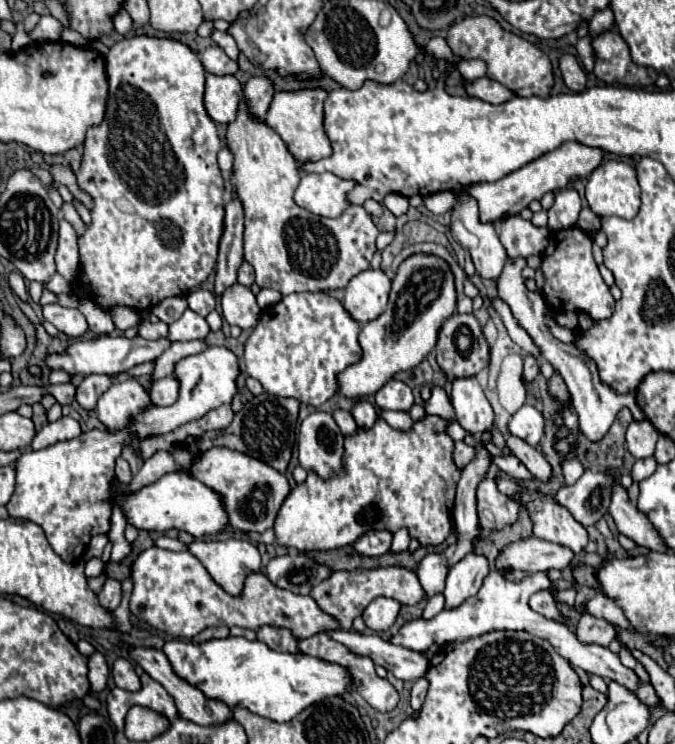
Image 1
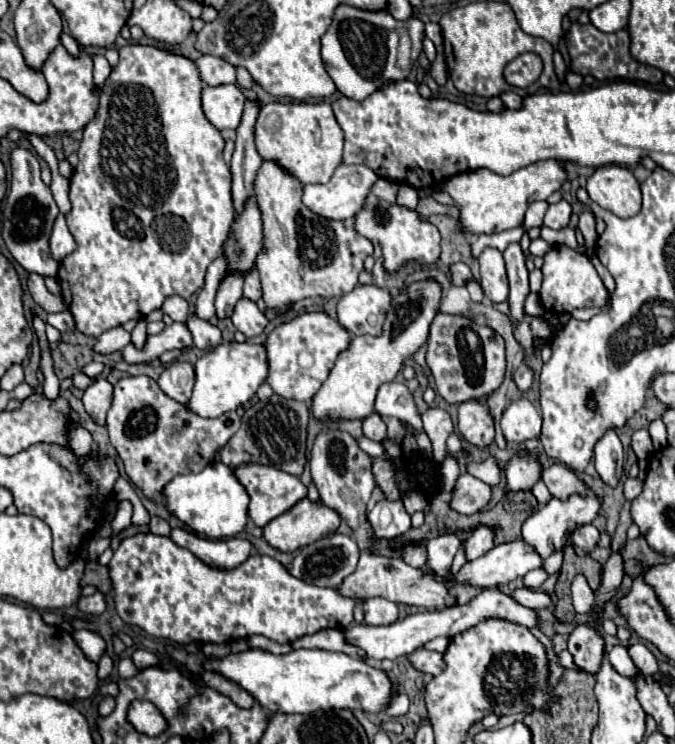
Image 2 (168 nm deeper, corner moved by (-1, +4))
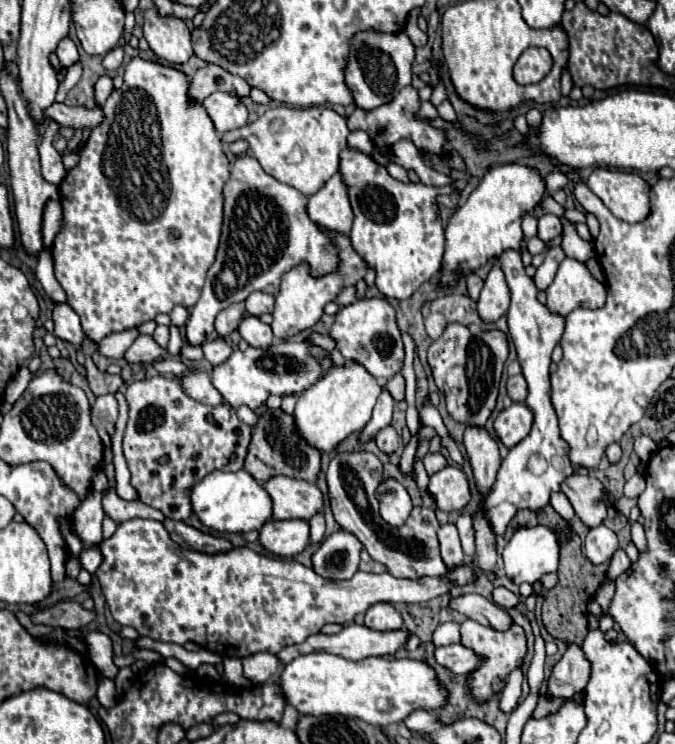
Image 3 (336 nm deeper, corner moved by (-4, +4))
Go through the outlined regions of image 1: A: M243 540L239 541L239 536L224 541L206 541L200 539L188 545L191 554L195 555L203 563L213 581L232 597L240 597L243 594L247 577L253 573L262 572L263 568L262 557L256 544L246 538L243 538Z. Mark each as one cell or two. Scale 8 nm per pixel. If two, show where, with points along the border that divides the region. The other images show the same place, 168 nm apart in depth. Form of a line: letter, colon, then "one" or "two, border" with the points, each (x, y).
A: one

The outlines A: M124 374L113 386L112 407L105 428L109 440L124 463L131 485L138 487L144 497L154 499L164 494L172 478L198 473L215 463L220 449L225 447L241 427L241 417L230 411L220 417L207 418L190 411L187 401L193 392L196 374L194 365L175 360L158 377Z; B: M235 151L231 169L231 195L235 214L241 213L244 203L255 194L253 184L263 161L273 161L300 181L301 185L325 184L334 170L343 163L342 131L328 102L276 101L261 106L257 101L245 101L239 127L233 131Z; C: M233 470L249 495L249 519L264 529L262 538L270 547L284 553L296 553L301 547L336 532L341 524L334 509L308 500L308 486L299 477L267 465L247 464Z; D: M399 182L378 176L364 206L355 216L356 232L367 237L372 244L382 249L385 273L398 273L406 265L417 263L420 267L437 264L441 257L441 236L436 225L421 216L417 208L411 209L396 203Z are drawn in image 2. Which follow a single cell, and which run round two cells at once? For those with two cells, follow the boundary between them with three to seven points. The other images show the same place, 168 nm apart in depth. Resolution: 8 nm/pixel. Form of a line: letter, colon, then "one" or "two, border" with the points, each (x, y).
A: two, border (156, 377), (157, 384), (172, 399), (186, 404)
B: two, border (261, 106), (253, 125), (253, 140), (255, 151), (263, 160)
C: two, border (306, 498), (301, 498), (288, 510), (272, 518), (262, 527)
D: one

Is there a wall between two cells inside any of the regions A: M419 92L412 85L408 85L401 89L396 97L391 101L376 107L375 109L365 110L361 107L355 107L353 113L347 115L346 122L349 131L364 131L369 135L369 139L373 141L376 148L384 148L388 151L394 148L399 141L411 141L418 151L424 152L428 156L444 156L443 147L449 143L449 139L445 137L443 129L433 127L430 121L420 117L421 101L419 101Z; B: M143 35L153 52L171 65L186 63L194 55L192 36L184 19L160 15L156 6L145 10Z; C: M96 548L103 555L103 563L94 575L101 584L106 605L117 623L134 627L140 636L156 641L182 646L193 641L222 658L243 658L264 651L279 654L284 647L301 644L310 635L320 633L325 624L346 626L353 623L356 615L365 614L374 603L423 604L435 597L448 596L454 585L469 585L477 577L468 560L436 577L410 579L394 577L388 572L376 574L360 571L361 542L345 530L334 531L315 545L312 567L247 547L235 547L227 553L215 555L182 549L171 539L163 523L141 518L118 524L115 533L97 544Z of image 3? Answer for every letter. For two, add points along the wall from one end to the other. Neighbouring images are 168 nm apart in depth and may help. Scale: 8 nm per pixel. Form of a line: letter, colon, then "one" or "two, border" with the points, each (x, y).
A: one
B: one
C: two, border (312, 567), (324, 578), (334, 580), (349, 578), (358, 570)

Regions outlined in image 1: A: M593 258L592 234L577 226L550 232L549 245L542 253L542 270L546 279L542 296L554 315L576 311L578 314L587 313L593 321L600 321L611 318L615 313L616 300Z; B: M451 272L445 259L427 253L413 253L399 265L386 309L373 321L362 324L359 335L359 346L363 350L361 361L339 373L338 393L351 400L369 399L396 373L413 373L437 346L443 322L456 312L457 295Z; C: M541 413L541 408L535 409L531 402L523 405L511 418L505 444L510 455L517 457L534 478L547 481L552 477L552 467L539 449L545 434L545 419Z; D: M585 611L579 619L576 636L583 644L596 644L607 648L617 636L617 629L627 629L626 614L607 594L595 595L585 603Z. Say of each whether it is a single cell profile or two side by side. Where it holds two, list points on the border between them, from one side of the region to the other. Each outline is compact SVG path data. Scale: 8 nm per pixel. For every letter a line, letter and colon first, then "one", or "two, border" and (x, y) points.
A: one
B: one
C: two, border (509, 433), (524, 440), (538, 447)
D: two, border (587, 612), (602, 617), (618, 626)

